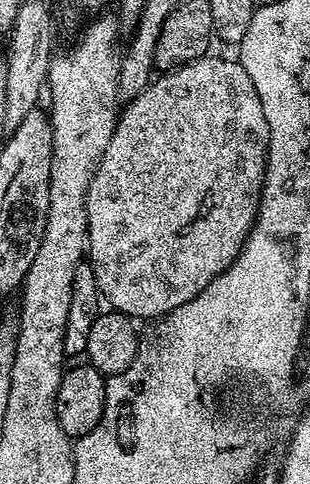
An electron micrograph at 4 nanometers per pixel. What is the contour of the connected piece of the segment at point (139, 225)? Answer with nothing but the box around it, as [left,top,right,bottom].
[86,56,270,319]

